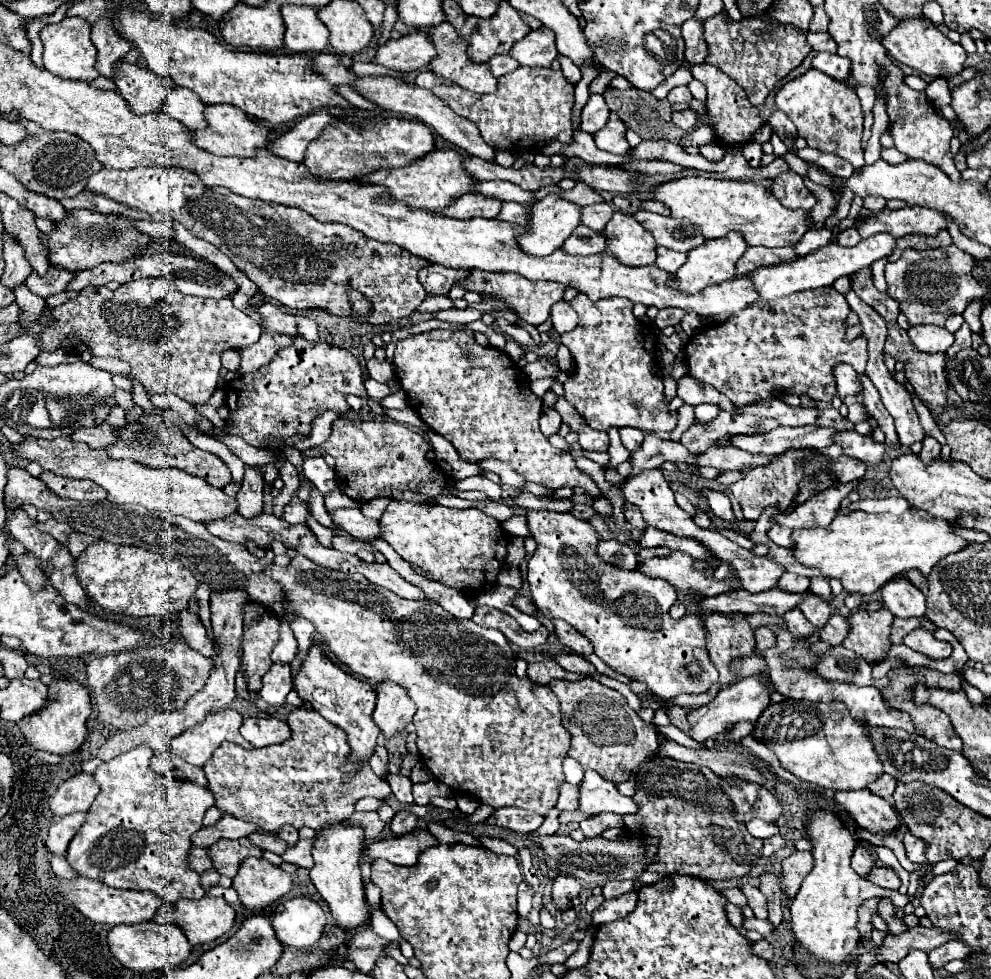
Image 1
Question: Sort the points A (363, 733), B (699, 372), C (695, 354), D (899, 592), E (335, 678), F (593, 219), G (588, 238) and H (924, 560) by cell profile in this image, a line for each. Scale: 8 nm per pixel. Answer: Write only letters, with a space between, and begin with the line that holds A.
A E
B C
D
F
G
H

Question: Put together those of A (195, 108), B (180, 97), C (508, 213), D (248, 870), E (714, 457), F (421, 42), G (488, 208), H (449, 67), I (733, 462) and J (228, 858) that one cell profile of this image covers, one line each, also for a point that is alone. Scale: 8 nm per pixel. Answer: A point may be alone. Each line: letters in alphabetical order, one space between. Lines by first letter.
A B
C
D
E I
F
G
H
J

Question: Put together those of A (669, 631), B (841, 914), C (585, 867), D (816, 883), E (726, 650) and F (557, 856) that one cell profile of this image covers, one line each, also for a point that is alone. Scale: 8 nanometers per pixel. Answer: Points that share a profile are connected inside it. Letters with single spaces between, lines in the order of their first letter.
A
B D
C F
E

